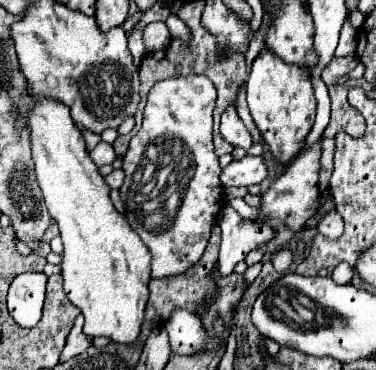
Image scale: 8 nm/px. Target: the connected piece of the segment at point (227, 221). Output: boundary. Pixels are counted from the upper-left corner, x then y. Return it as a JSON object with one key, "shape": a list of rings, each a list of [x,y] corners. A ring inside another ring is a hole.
{"shape":[[[225,206],[221,210],[219,226],[221,226],[221,250],[217,268],[221,276],[229,276],[235,264],[241,262],[247,256],[247,252],[255,250],[255,246],[273,238],[271,228],[245,222],[245,218],[241,218],[231,206]]]}

